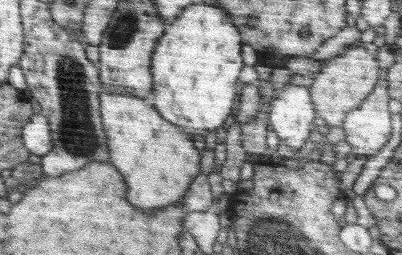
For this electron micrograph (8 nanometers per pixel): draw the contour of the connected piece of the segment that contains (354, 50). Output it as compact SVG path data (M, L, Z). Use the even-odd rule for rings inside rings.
M360 44L347 47L339 56L326 61L320 73L314 78L309 88L313 104L322 123L328 126L344 124L347 114L356 108L369 96L377 84L377 60Z

